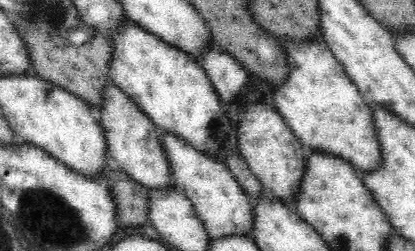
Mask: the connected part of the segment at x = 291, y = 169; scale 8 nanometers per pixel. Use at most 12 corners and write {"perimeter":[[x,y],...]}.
{"perimeter":[[267,104],[240,113],[238,152],[294,209],[308,152]]}

